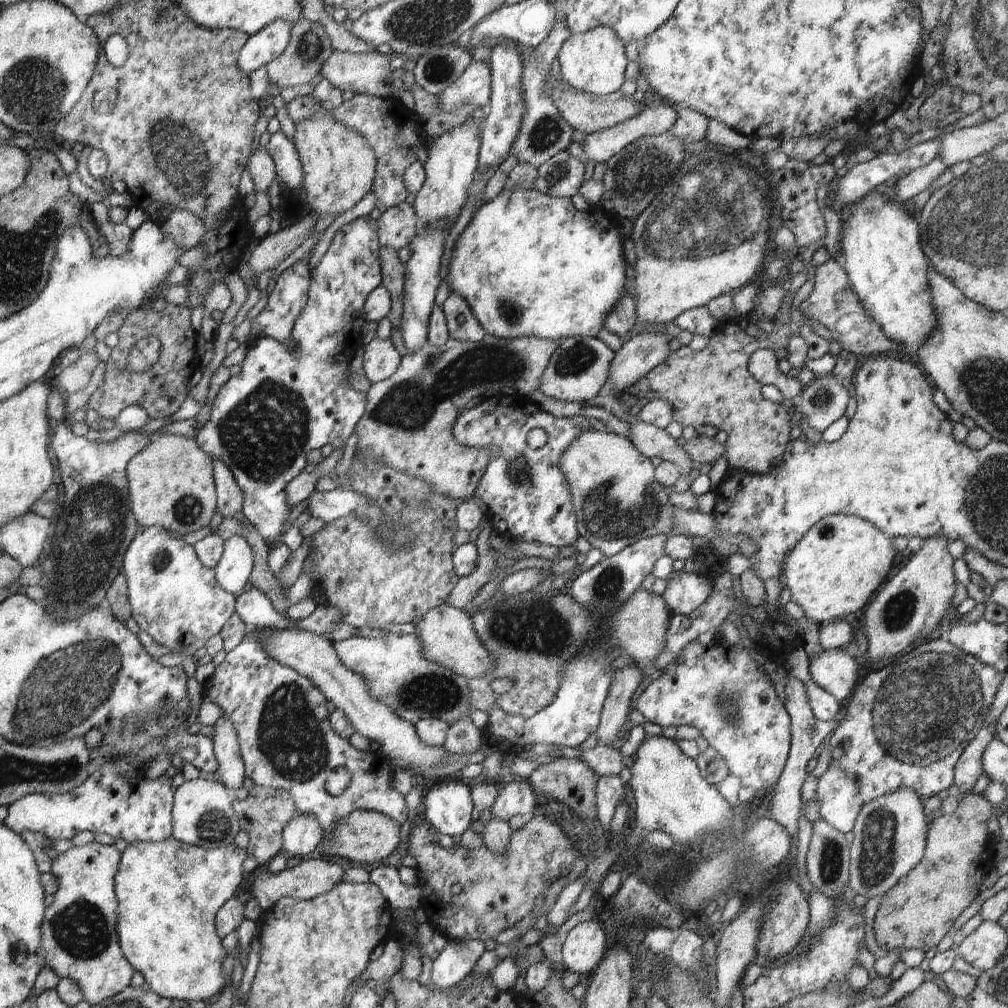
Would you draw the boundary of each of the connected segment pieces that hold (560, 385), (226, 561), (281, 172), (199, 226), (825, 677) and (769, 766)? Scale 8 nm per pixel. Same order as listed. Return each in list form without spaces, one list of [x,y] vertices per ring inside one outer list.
[[[596,337],[562,339],[540,377],[539,390],[556,400],[585,403],[590,398],[594,398],[609,380],[609,368],[615,353]]]
[[[238,535],[225,540],[222,556],[213,568],[216,582],[237,597],[251,585],[252,569],[253,550],[248,541]]]
[[[281,130],[271,134],[265,147],[275,164],[275,171],[281,180],[292,190],[303,186],[303,168],[298,151]]]
[[[176,209],[160,226],[163,236],[172,239],[184,251],[199,244],[206,227],[202,221],[188,211]]]
[[[844,647],[829,651],[824,649],[821,654],[809,660],[812,681],[843,706],[855,687],[858,669],[855,660]]]
[[[720,636],[714,637],[710,644],[701,644],[698,641],[692,641],[688,646],[682,649],[679,652],[679,655],[676,657],[675,661],[672,661],[666,671],[656,678],[651,684],[645,688],[638,700],[636,701],[636,708],[640,711],[648,721],[653,722],[654,724],[660,724],[662,727],[678,727],[682,724],[688,724],[688,726],[694,726],[700,730],[700,734],[706,738],[710,747],[715,748],[727,762],[729,771],[732,775],[737,776],[740,779],[742,786],[750,786],[757,790],[757,796],[762,796],[768,788],[774,788],[775,784],[778,782],[782,771],[784,770],[792,743],[791,743],[791,718],[786,710],[785,704],[783,704],[776,691],[774,690],[773,684],[769,681],[769,678],[764,673],[764,669],[754,661],[748,649],[735,649],[724,640],[724,637]]]

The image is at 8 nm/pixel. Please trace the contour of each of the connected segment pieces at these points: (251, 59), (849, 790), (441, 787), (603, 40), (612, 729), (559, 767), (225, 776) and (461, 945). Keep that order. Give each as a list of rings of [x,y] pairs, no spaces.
[[[276,19],[256,34],[249,36],[239,52],[238,68],[250,75],[261,66],[266,66],[271,60],[278,58],[289,45],[292,27],[290,21]]]
[[[834,763],[820,776],[814,799],[818,802],[820,816],[844,834],[853,830],[864,803],[856,777]]]
[[[455,778],[435,782],[423,798],[429,829],[459,839],[472,824],[472,802],[469,783]]]
[[[599,26],[583,33],[572,33],[560,47],[557,58],[561,66],[562,80],[574,90],[594,97],[620,91],[620,86],[626,80],[624,71],[629,62],[625,46],[611,26]]]
[[[628,663],[615,670],[595,732],[598,745],[608,745],[618,739],[618,730],[624,726],[629,716],[632,695],[640,689],[642,681],[643,672],[636,665]]]
[[[561,756],[550,763],[540,765],[531,773],[527,781],[541,800],[545,801],[552,796],[562,804],[566,804],[574,814],[580,817],[581,821],[590,822],[597,816],[595,788],[599,778],[599,774],[596,774],[584,761]]]
[[[222,714],[218,720],[212,725],[212,730],[214,734],[211,736],[215,758],[218,761],[218,770],[217,772],[222,776],[224,786],[229,790],[233,788],[243,787],[243,780],[245,776],[245,764],[241,757],[241,752],[239,749],[239,740],[237,737],[236,727],[233,725],[233,722],[224,714]]]
[[[474,939],[451,941],[433,961],[430,983],[433,983],[437,990],[460,985],[474,970],[484,951],[482,941]]]

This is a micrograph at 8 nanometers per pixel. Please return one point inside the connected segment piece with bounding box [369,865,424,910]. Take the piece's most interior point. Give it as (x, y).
(398, 896)

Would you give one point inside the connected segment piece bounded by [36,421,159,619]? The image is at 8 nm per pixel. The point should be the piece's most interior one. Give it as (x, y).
(95, 525)

